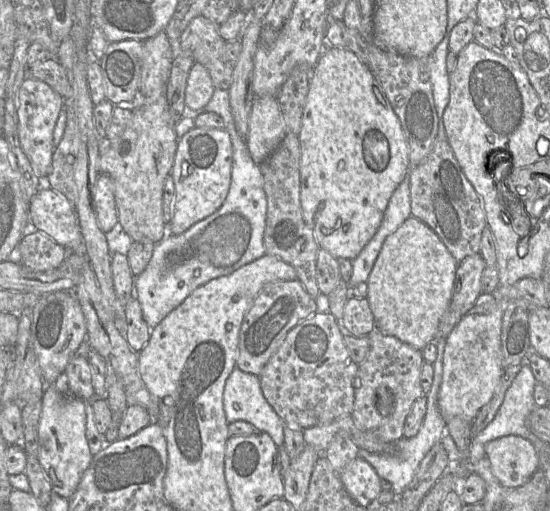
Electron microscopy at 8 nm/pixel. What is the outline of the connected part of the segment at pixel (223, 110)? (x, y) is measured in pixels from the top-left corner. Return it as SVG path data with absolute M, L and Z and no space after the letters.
M215 89L209 103L197 112L215 112L224 121L224 129L229 133L233 147L230 188L222 206L212 215L198 221L181 234L168 233L164 239L155 243L149 263L143 272L135 277L135 297L140 303L143 318L150 329L158 325L199 286L214 278L230 274L241 266L266 254L264 231L267 215L267 198L264 191L264 180L260 165L254 162L248 151L246 139L237 132L230 105L229 91Z

